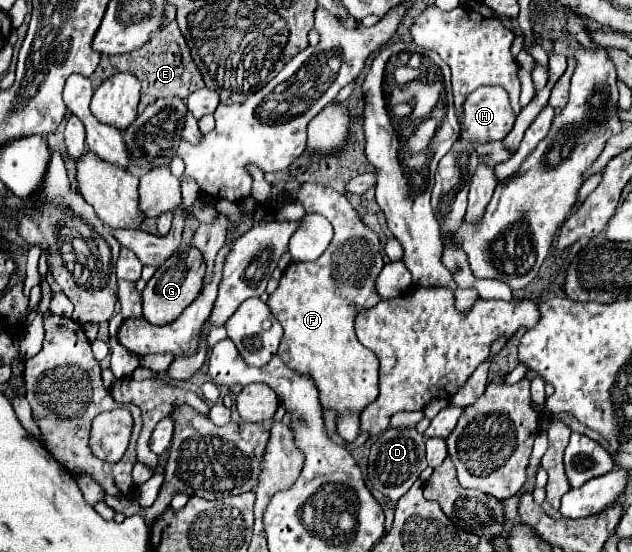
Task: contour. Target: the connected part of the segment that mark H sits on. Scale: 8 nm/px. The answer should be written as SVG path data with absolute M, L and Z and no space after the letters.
M480 87L472 91L462 107L460 139L470 145L504 139L514 127L514 111L504 87Z

